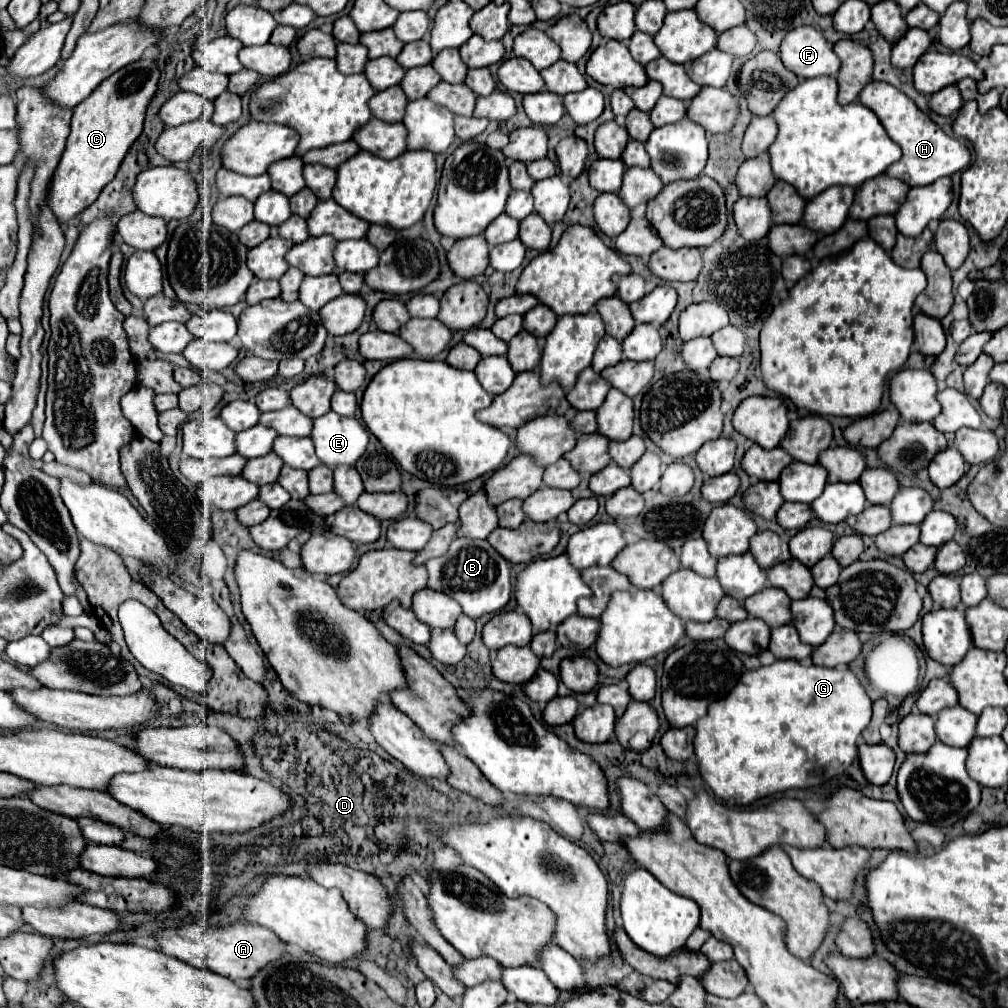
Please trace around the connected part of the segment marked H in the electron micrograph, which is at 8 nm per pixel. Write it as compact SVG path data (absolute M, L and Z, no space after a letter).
M869 82L863 92L859 94L859 102L867 108L871 108L877 118L881 120L883 128L887 130L889 138L893 142L897 142L903 150L903 156L899 162L891 164L887 168L887 176L891 178L899 178L903 182L907 182L909 186L927 186L931 182L935 182L937 178L943 176L951 176L959 170L965 170L971 162L971 152L969 148L959 142L957 138L947 136L925 112L921 112L915 102L911 102L911 98L907 98L907 94L903 94L899 88L887 84L887 82Z

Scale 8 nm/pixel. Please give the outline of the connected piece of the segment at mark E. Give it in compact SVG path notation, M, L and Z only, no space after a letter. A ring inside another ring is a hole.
M327 412L315 418L311 440L315 444L317 458L335 468L339 464L355 464L369 444L369 432L355 420L335 412Z

